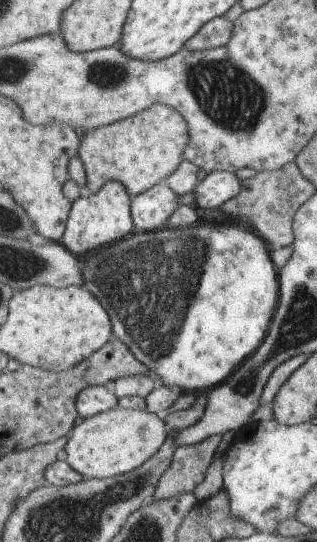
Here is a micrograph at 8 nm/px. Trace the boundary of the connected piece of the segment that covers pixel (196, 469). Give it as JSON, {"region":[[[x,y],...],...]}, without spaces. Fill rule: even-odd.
{"region":[[[211,437],[205,443],[179,447],[177,455],[173,457],[173,465],[161,479],[155,497],[149,501],[169,501],[187,493],[193,493],[199,483],[205,481],[205,475],[217,455],[221,437]]]}

